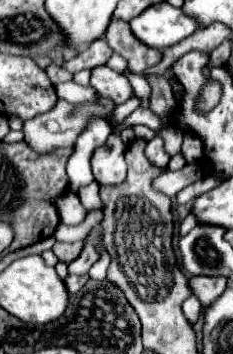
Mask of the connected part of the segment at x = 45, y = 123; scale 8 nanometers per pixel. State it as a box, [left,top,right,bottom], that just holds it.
[22,99,114,155]

